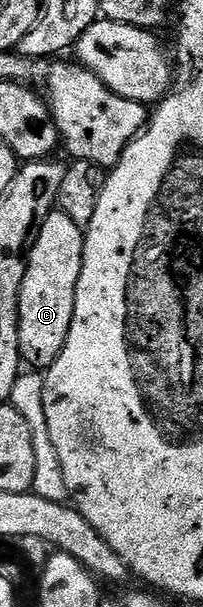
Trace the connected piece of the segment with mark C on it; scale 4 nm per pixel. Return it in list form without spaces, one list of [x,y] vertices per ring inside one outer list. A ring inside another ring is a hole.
[[[54,208],[37,230],[25,259],[25,274],[19,291],[17,326],[21,360],[30,370],[50,369],[59,359],[75,315],[75,295],[83,271],[85,234],[62,209]]]

